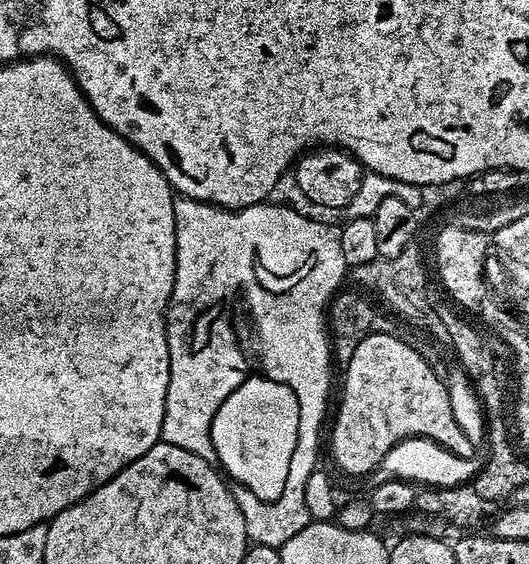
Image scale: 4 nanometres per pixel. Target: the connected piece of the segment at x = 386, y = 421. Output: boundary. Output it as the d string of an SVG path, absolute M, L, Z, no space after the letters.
M375 331L351 350L344 398L332 429L332 457L352 477L368 475L400 441L428 438L456 456L472 457L472 441L456 422L452 397L432 365L416 349L388 333Z

